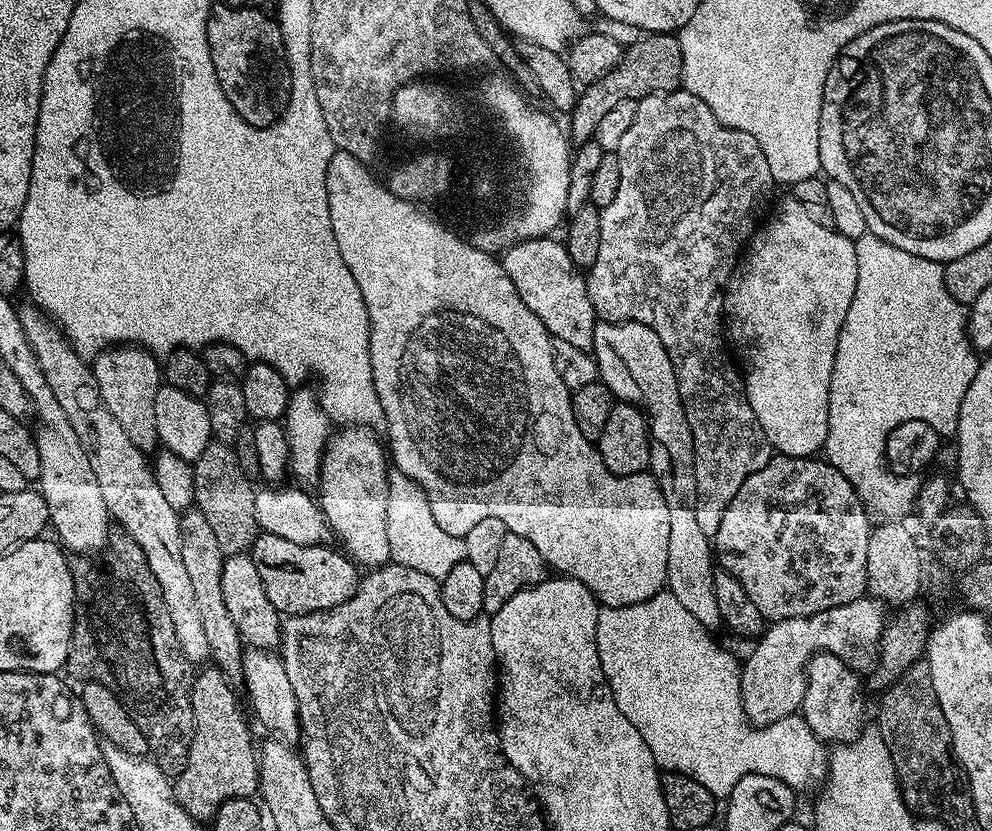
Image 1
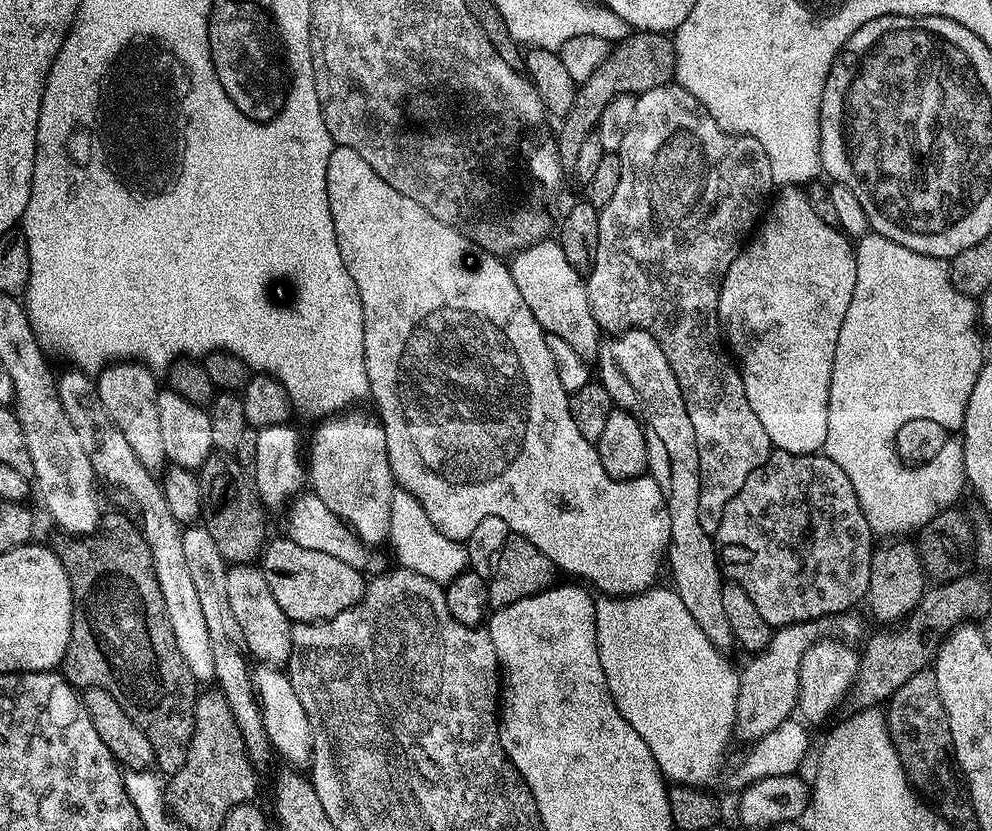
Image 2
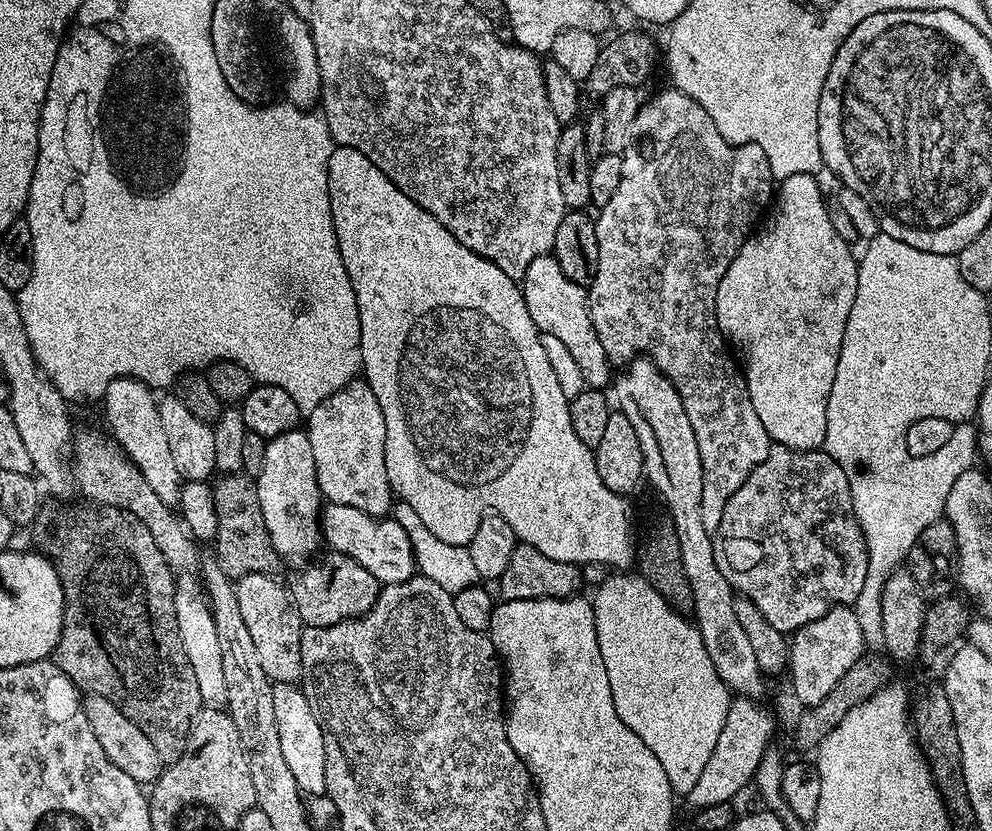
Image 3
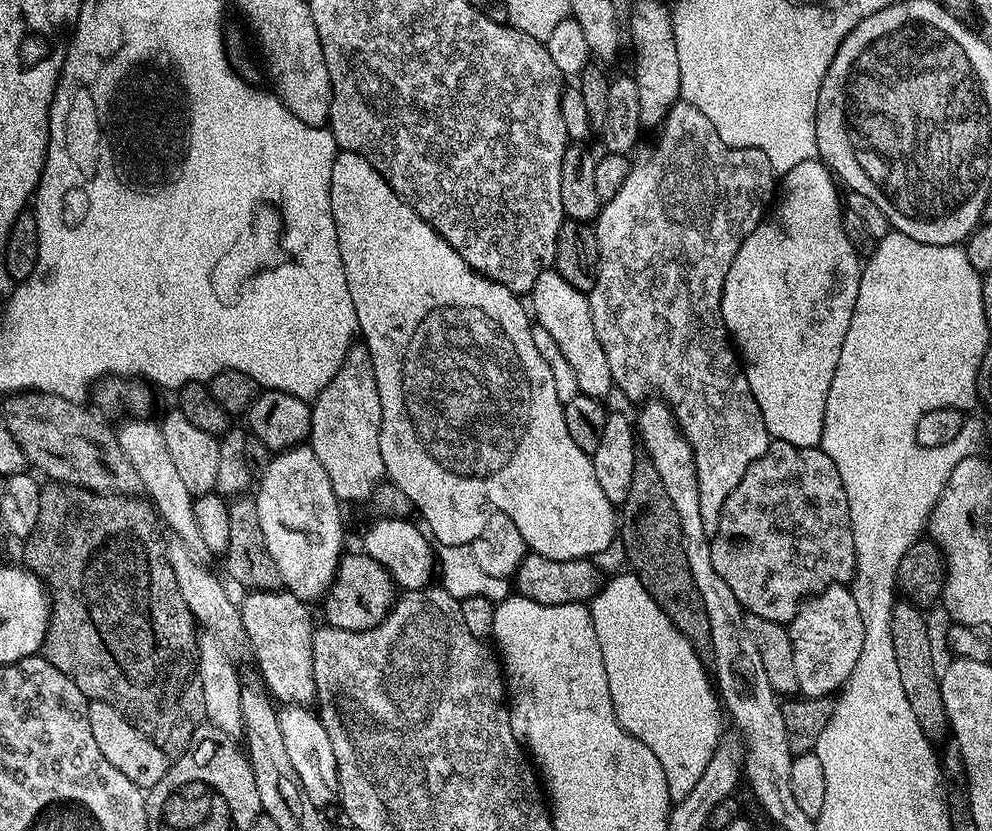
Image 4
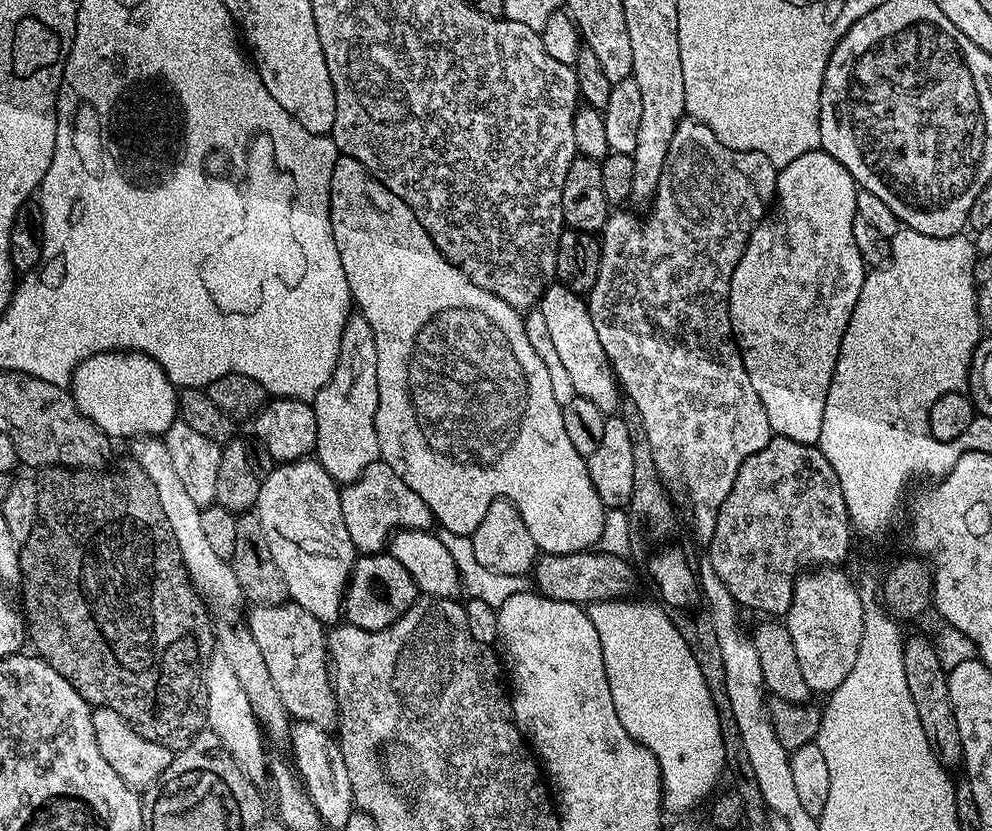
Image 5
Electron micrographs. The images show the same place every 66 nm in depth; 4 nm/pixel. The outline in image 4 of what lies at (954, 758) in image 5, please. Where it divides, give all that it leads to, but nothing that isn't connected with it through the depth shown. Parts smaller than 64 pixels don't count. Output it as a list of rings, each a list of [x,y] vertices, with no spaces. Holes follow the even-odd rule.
[[[897,602],[893,605],[890,614],[890,635],[894,638],[894,659],[898,662],[898,675],[902,681],[902,691],[906,693],[906,698],[910,701],[910,710],[914,710],[914,718],[918,718],[918,726],[922,726],[929,740],[939,742],[944,735],[947,737],[950,732],[948,711],[942,702],[940,676],[938,668],[936,672],[936,660],[932,657],[932,636],[928,633],[928,620],[920,612],[923,611],[911,602]]]

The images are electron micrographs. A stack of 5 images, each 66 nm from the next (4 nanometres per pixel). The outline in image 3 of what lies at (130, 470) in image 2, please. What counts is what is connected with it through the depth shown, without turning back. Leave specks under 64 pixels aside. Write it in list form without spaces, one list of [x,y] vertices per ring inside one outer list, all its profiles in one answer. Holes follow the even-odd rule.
[[[180,574],[174,581],[174,610],[178,622],[178,636],[182,638],[182,650],[186,650],[186,658],[190,658],[190,666],[194,666],[194,678],[198,678],[198,694],[201,701],[209,705],[227,705],[226,678],[222,676],[222,648],[218,642],[218,633],[214,631],[214,618],[208,608],[207,597],[195,575]]]

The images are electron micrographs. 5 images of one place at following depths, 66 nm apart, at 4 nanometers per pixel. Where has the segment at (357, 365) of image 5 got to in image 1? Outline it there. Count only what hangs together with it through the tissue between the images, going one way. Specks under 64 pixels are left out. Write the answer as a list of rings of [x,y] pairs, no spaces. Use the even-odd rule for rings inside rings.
[[[344,426],[339,431],[325,444],[324,457],[320,459],[318,503],[338,540],[340,536],[345,544],[343,547],[357,565],[383,566],[390,560],[390,542],[386,534],[390,460],[385,445],[376,441],[377,433],[373,429]]]

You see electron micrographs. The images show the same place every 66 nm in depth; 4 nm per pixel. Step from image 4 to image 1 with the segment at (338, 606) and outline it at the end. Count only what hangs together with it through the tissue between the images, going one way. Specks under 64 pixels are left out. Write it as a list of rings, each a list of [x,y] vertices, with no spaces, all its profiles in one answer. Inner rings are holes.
[[[260,532],[250,549],[258,578],[262,578],[262,586],[266,590],[266,598],[270,598],[270,602],[274,602],[285,617],[328,612],[334,606],[342,606],[342,602],[356,593],[361,573],[356,573],[357,565],[343,551],[340,552],[322,544],[286,542],[286,538],[278,538],[269,532]]]

